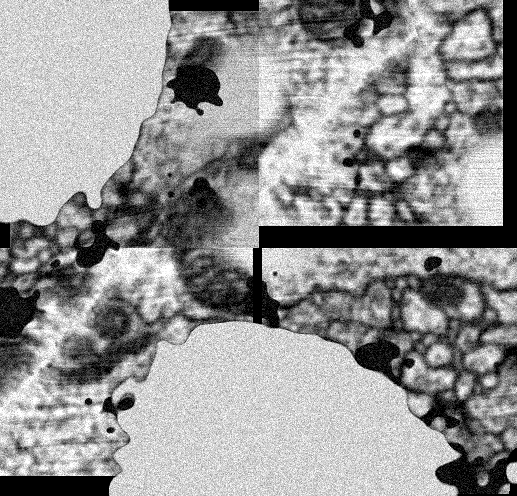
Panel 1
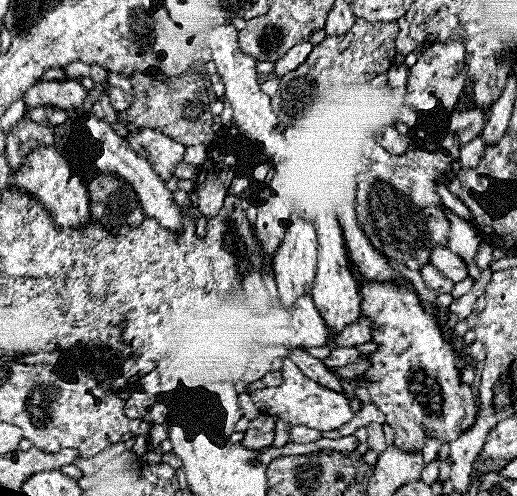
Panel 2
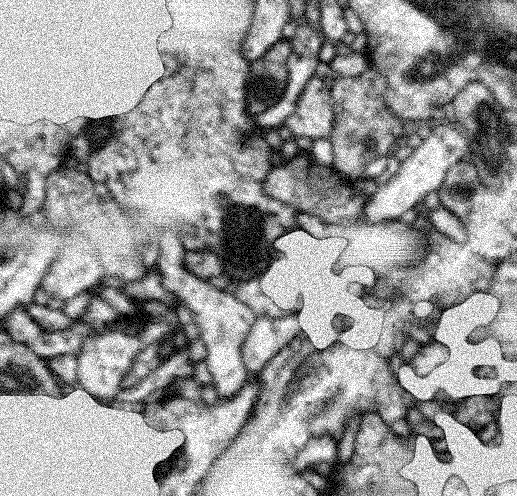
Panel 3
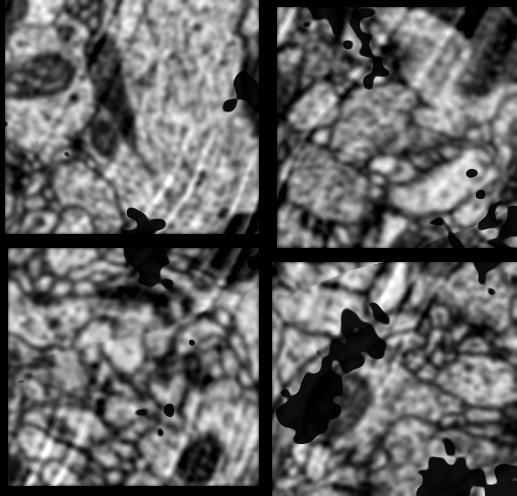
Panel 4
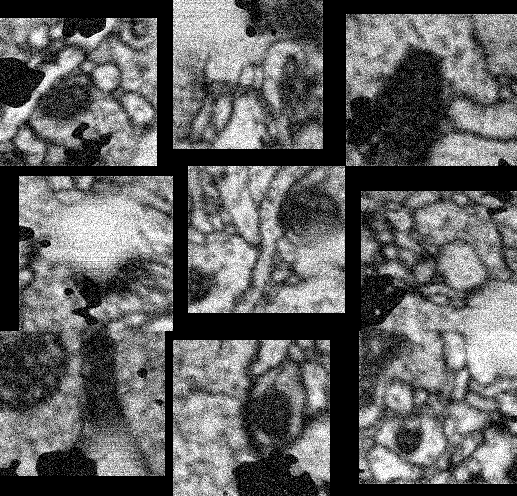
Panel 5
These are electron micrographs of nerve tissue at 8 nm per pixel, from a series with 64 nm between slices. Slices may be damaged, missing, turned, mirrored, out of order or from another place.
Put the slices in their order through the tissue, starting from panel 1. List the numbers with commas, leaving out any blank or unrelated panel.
1, 5, 4, 3, 2

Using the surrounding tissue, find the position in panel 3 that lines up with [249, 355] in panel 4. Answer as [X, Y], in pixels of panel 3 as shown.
[218, 383]

